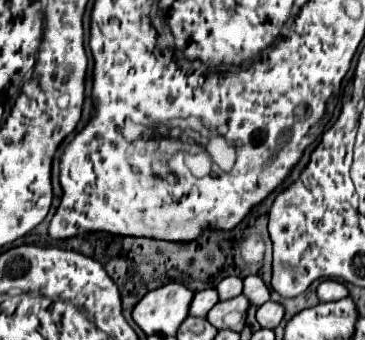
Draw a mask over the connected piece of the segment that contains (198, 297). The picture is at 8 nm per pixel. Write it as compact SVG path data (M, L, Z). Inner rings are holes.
M216 289L198 291L198 293L194 293L194 299L192 299L190 309L188 309L188 315L192 315L192 317L206 317L208 311L210 311L216 303L218 303Z

